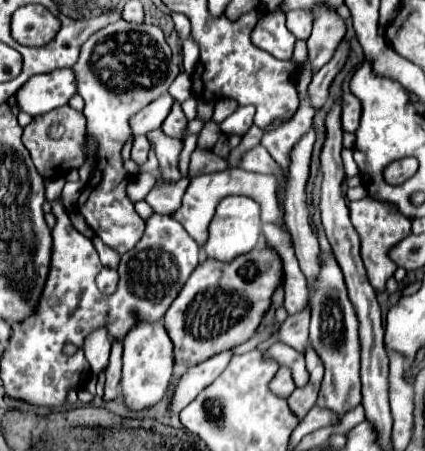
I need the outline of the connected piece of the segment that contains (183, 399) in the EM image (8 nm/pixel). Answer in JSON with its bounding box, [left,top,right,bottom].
[169,348,233,414]

